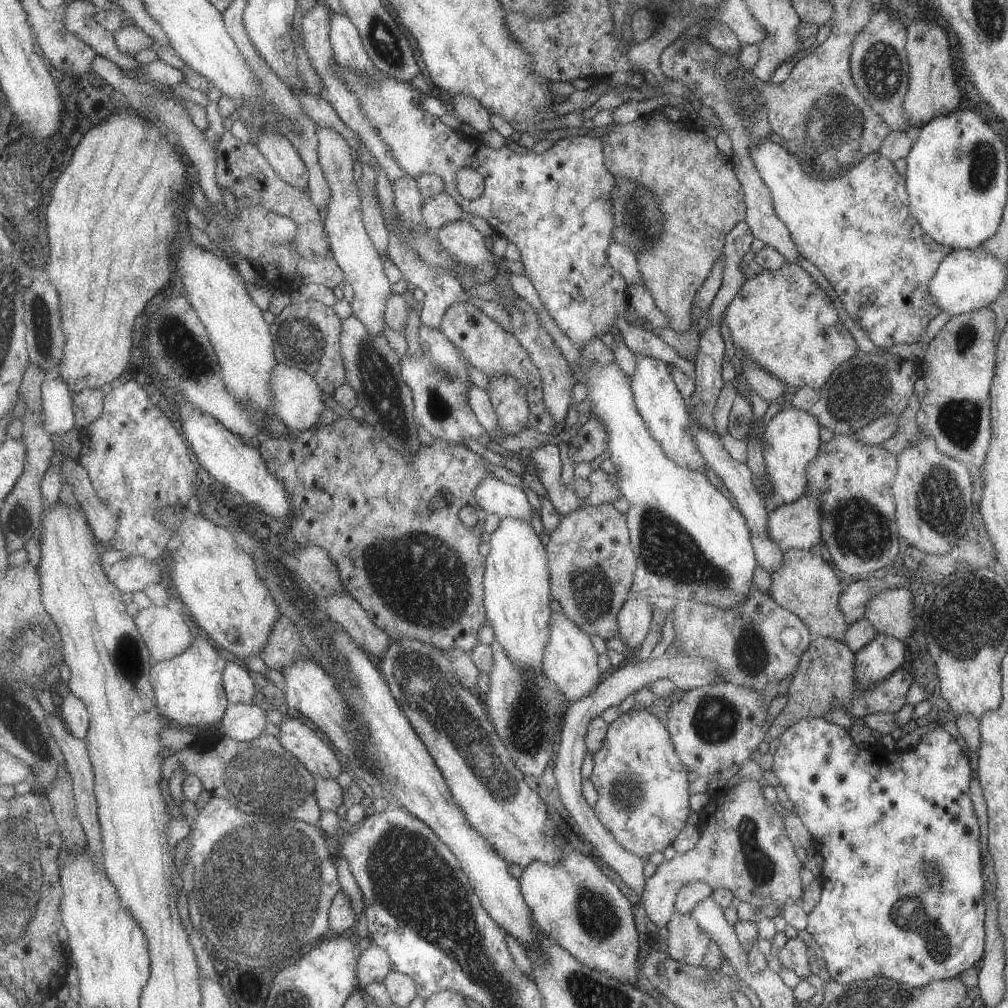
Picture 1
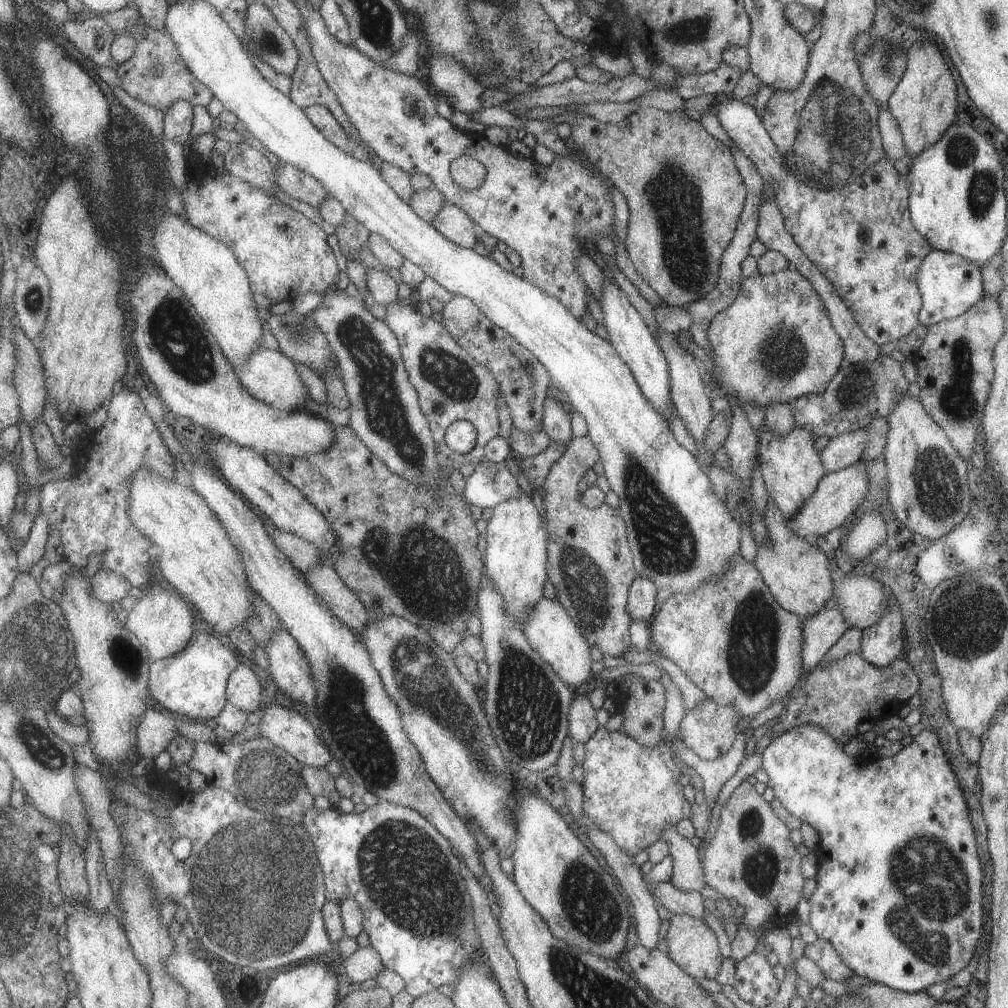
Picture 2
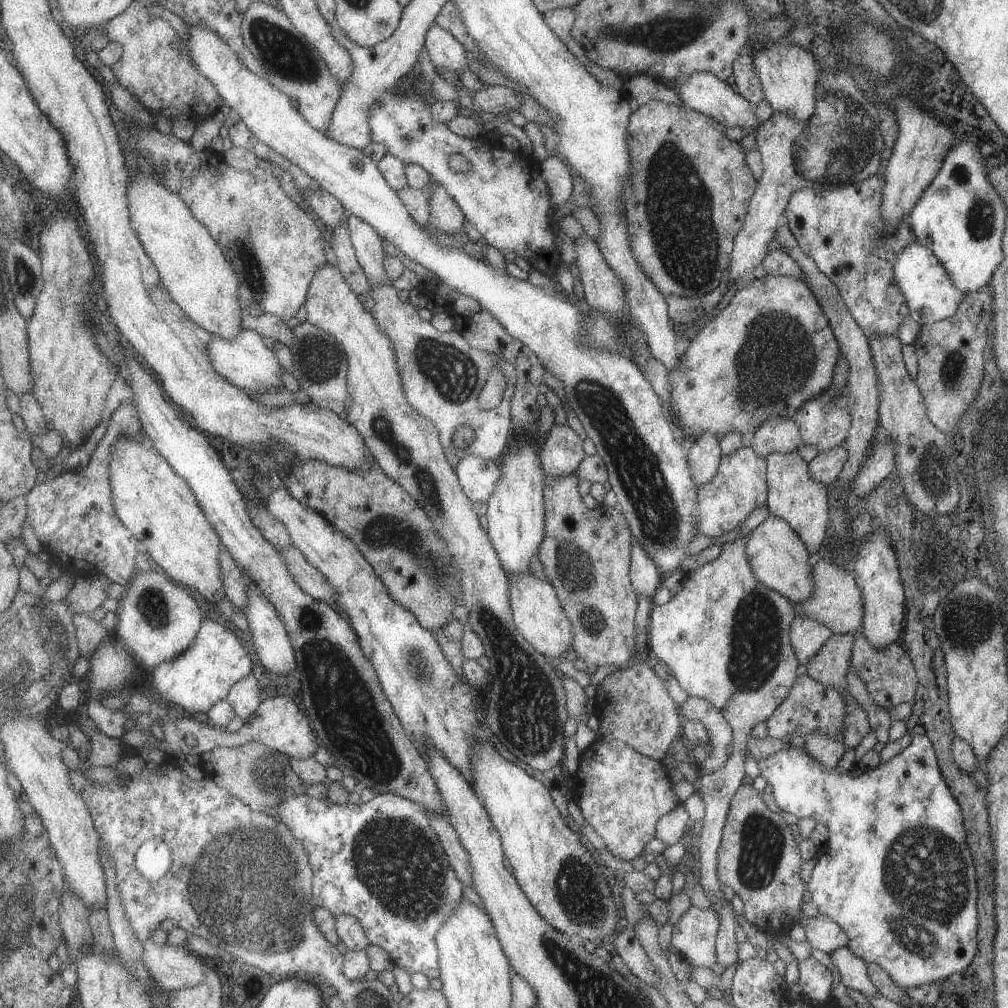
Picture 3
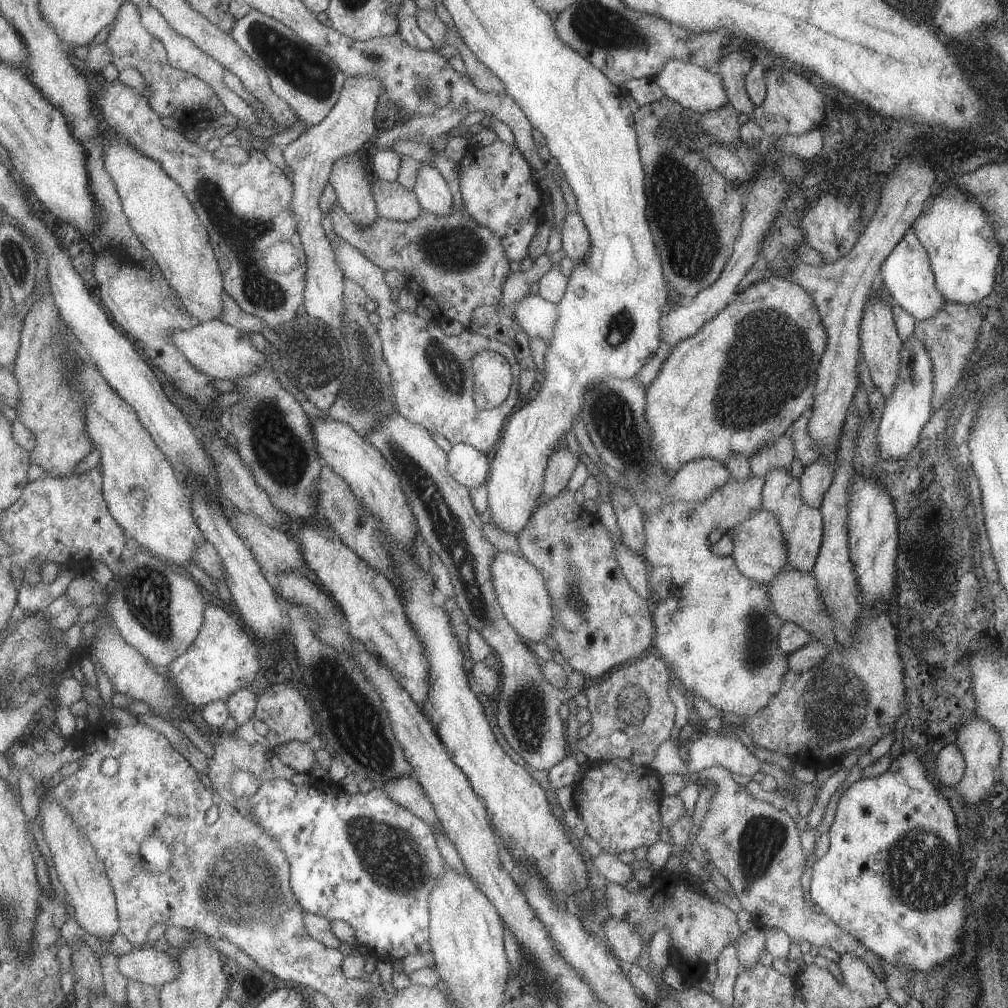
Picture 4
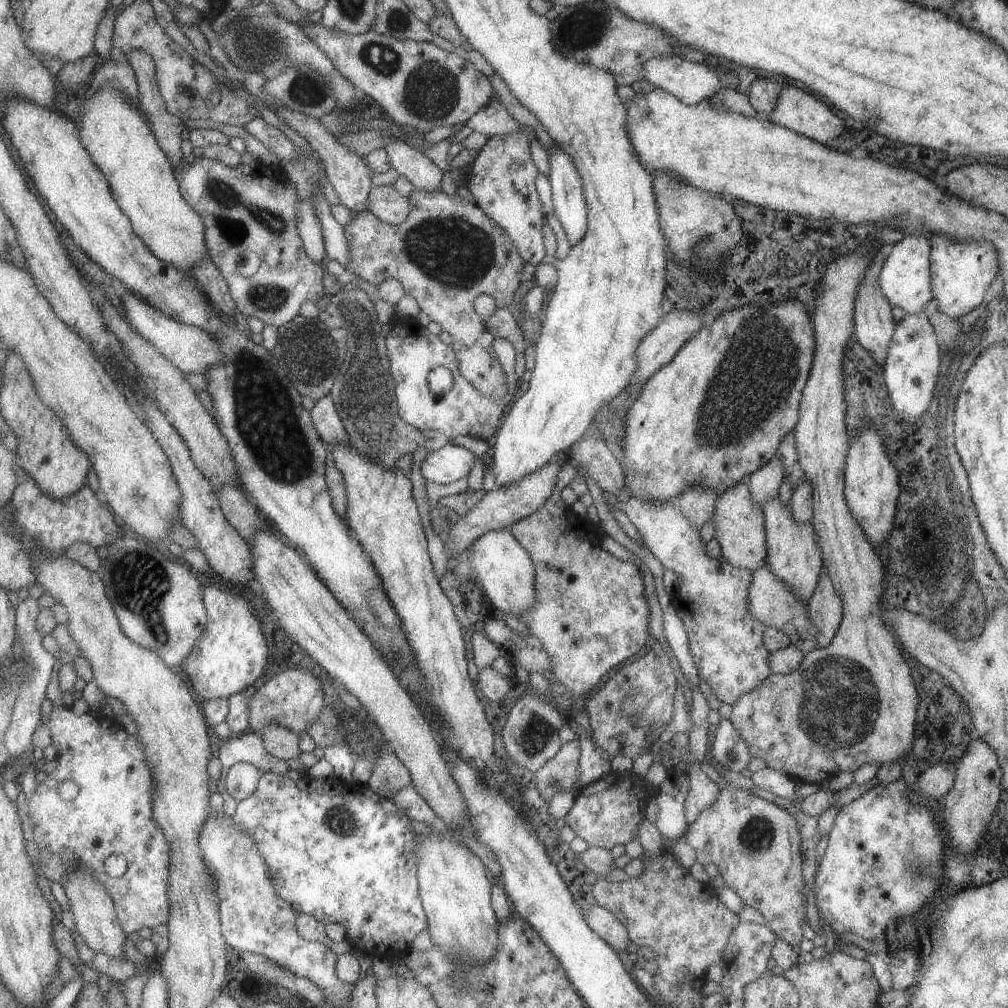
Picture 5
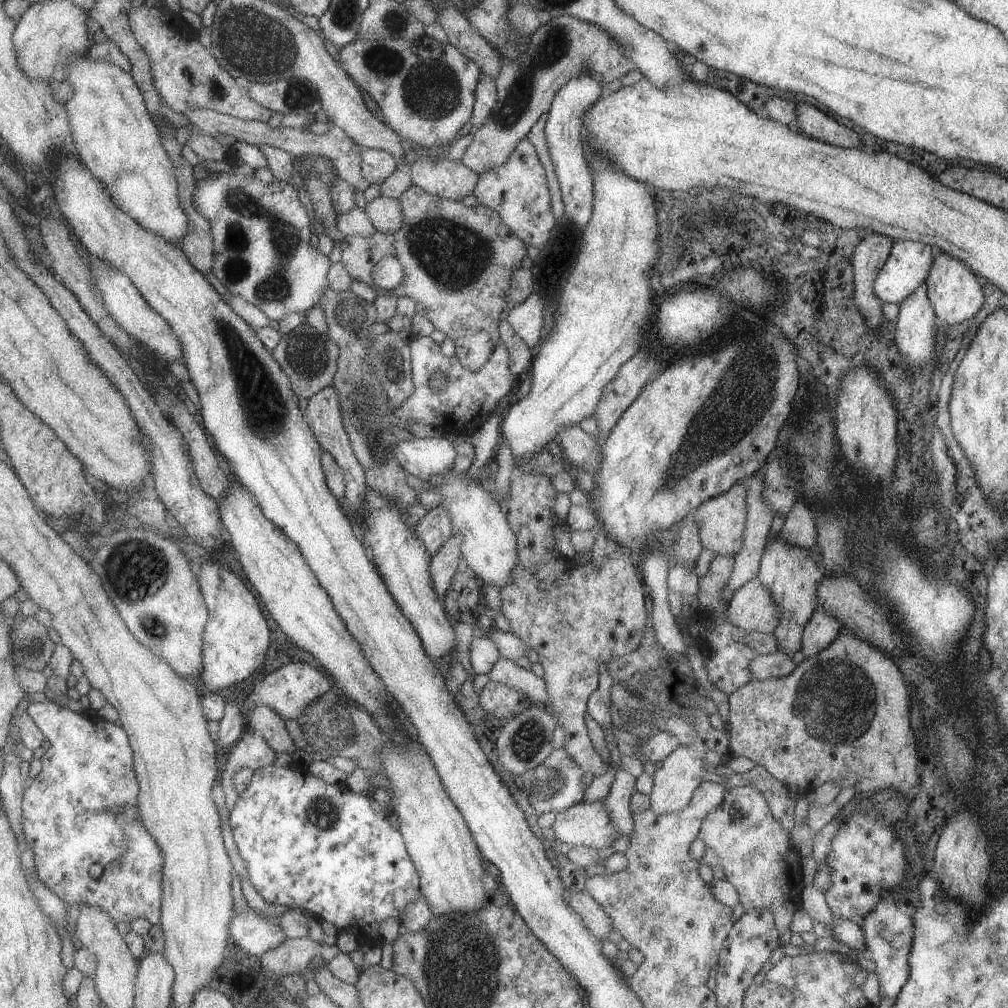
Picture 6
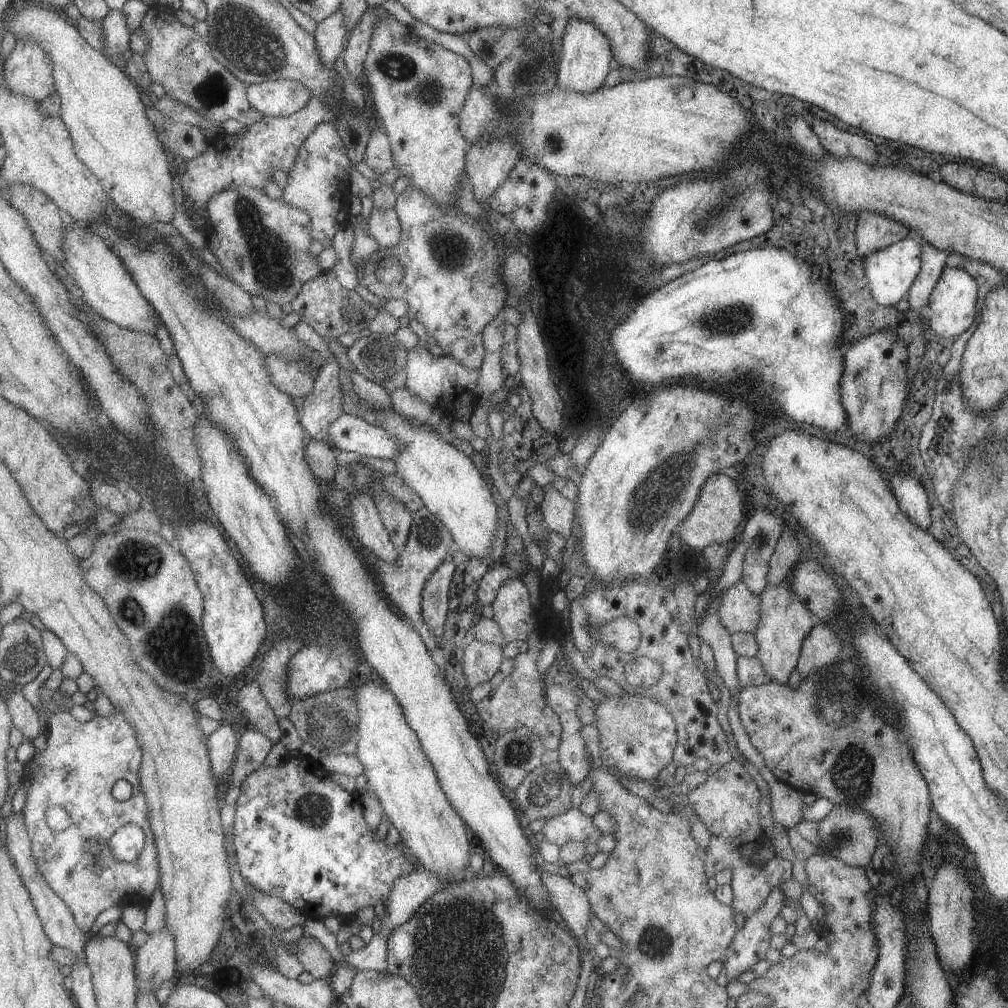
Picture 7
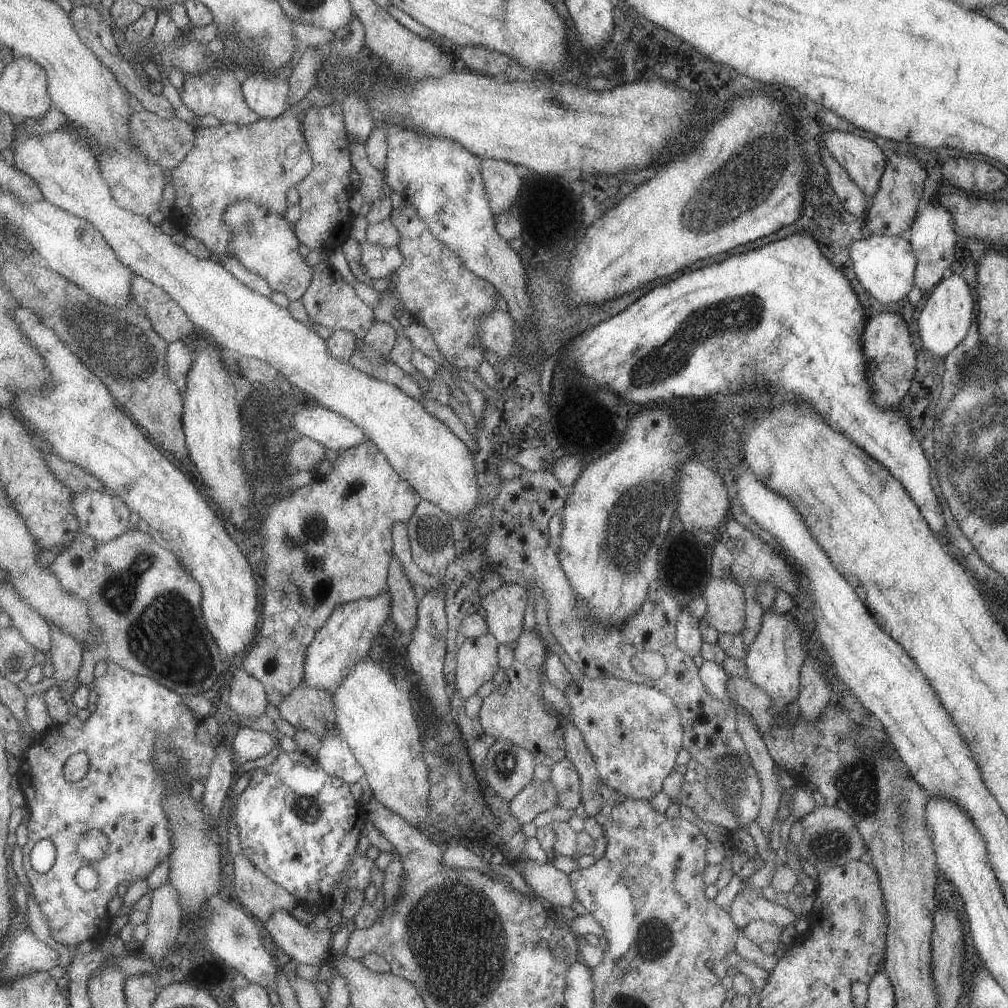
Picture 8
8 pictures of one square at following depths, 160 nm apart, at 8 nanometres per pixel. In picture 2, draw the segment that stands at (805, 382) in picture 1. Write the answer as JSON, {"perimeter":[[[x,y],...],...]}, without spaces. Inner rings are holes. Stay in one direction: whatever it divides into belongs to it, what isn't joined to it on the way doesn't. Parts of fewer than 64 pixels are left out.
{"perimeter":[[[792,268],[775,274],[759,274],[742,280],[730,306],[715,314],[707,326],[709,357],[713,363],[711,378],[721,395],[733,394],[743,408],[749,402],[765,408],[767,404],[785,404],[805,394],[819,395],[846,362],[843,344],[833,330],[827,310],[811,284]]]}

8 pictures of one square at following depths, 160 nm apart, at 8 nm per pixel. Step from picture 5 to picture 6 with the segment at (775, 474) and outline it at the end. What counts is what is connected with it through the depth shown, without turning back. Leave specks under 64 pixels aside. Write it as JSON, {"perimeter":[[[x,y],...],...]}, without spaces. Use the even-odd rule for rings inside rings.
{"perimeter":[[[756,474],[746,483],[746,522],[742,533],[743,546],[741,546],[741,550],[733,557],[733,571],[725,584],[725,588],[721,590],[723,602],[726,603],[732,598],[737,588],[740,588],[745,582],[749,582],[751,578],[757,576],[760,558],[772,523],[773,516],[771,510],[769,510],[769,506],[763,502],[763,488],[765,488],[764,477],[761,476],[761,474]]]}

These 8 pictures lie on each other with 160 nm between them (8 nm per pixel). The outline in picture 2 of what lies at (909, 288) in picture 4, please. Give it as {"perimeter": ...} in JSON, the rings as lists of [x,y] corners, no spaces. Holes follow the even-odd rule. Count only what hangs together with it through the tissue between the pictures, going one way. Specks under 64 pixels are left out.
{"perimeter":[[[929,250],[915,276],[916,286],[921,298],[921,309],[918,313],[919,324],[929,327],[943,320],[950,320],[969,310],[983,296],[982,267],[975,266],[958,257],[957,254],[939,250]]]}

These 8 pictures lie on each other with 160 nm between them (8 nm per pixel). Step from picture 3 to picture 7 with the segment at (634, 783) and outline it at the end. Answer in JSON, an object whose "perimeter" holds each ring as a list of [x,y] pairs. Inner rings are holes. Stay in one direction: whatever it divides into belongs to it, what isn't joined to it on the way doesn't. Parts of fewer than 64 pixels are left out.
{"perimeter":[[[572,808],[565,810],[563,814],[548,818],[541,832],[545,840],[558,847],[570,840],[583,844],[596,843],[603,835],[592,825],[592,817],[585,816],[581,810]]]}

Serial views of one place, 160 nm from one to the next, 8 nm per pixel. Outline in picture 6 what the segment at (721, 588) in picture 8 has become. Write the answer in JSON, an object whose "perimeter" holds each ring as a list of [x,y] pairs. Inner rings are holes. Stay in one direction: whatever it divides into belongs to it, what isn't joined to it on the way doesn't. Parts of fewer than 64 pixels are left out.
{"perimeter":[[[755,576],[737,588],[726,604],[725,618],[746,633],[771,633],[779,622],[779,610]]]}

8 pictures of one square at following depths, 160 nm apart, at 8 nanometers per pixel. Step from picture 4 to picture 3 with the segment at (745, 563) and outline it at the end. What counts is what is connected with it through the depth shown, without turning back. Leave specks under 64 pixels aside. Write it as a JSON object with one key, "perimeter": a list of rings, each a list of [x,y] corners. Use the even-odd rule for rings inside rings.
{"perimeter":[[[769,515],[748,535],[744,538],[745,558],[757,582],[785,596],[793,607],[797,606],[797,602],[813,596],[813,580],[809,578],[812,558],[787,522],[777,515]]]}

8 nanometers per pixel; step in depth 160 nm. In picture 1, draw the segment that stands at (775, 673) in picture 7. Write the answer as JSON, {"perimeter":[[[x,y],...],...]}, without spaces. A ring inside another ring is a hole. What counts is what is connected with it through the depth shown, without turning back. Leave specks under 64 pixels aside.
{"perimeter":[[[793,405],[784,407],[763,425],[761,446],[766,468],[767,478],[772,482],[772,490],[780,502],[791,503],[804,494],[806,466],[817,456],[819,450],[819,428],[817,419],[806,410],[795,408]]]}

